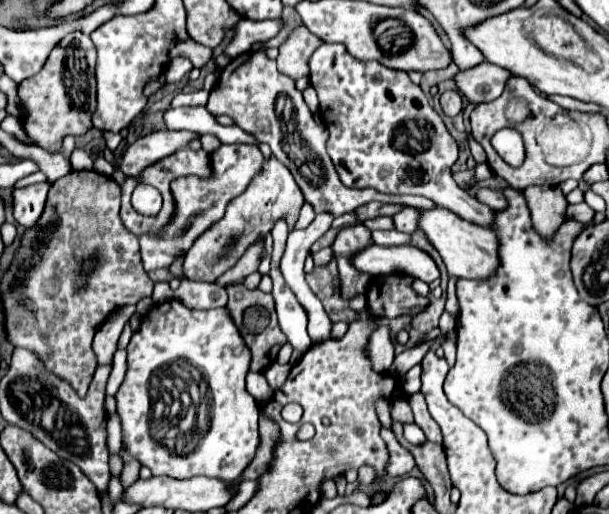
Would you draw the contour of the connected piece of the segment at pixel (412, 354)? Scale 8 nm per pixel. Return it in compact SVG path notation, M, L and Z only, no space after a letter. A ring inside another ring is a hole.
M420 344L420 346L414 346L414 348L406 348L402 354L396 356L396 360L394 360L394 364L390 366L388 372L394 372L394 376L404 376L414 364L418 364L424 358L428 348L430 348L430 344Z

